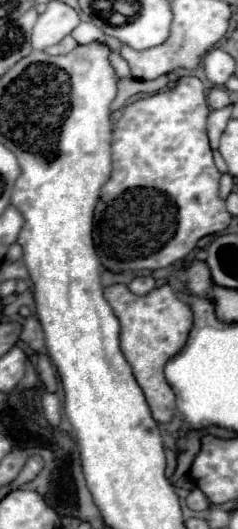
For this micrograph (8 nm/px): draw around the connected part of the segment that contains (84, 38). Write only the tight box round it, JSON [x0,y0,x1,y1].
[71,22,121,50]

